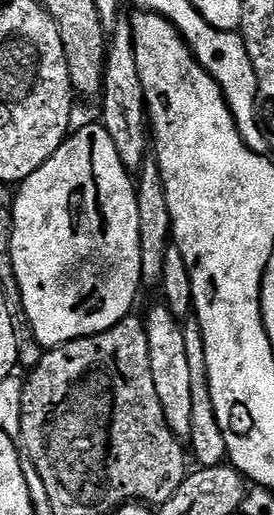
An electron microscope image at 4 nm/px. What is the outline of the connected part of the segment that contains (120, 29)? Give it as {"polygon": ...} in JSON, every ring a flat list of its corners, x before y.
{"polygon":[[122,22,115,28,114,34,109,35,108,49,106,52,106,68,102,79,102,118,101,125,106,127,110,142,116,144,116,152,124,164,124,168,137,172,142,166,142,161,148,154,148,115,146,101,142,95,140,74,136,68,136,52,134,44,136,35,130,31,130,26]]}

